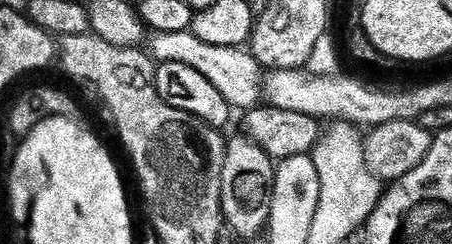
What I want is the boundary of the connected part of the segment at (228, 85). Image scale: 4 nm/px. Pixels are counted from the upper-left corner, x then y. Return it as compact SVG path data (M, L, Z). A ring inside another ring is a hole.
M189 30L174 34L153 34L148 49L158 63L174 62L187 64L195 72L203 72L219 92L229 101L230 107L237 106L242 112L248 112L258 105L263 92L263 67L256 57L245 48L215 48L215 44L203 44Z

